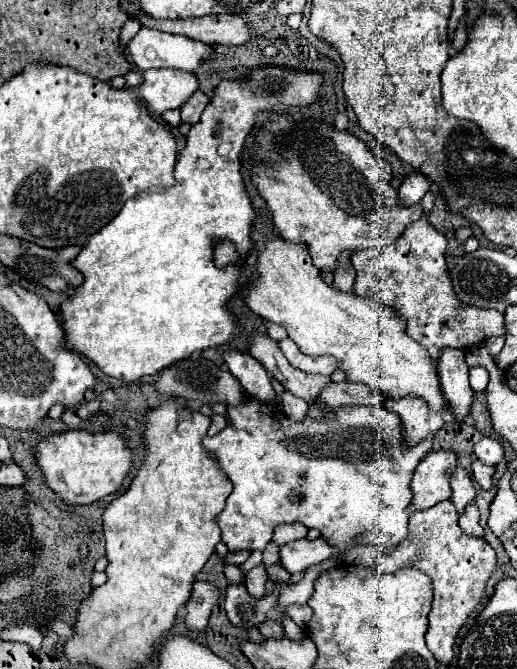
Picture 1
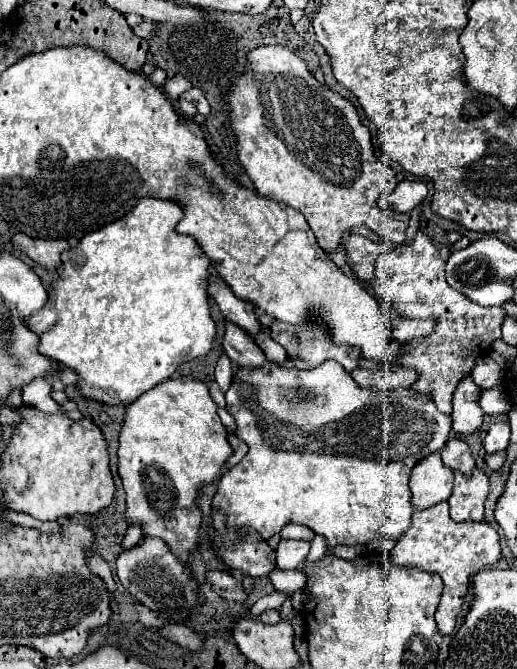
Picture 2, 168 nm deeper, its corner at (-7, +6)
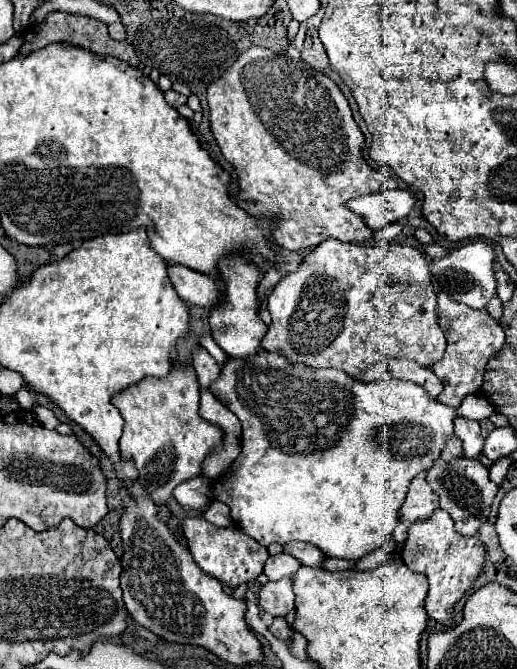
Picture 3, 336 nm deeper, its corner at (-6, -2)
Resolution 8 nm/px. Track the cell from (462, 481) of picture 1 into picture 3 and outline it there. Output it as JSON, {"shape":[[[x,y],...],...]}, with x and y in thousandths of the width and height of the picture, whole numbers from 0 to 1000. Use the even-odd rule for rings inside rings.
{"shape":[[[874,652],[874,655],[863,661],[851,685],[855,685],[859,691],[870,691],[874,685],[886,685],[886,682],[894,682],[894,658],[882,655],[882,652]]]}

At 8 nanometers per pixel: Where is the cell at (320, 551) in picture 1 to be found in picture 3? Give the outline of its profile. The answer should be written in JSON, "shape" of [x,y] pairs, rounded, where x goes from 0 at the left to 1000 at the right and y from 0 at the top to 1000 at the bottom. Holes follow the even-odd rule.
{"shape":[[[538,828],[538,831],[522,831],[511,843],[511,858],[518,861],[518,867],[542,867],[549,861],[565,861],[573,852],[580,849],[580,840],[561,831],[561,828]]]}

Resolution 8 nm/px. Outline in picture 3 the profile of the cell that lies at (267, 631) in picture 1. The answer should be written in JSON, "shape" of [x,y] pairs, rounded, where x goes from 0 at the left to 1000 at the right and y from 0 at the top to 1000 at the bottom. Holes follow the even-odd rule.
{"shape":[[[530,924],[526,936],[522,936],[522,945],[530,951],[538,951],[542,957],[561,957],[565,954],[565,939],[561,939],[561,933],[549,924]]]}

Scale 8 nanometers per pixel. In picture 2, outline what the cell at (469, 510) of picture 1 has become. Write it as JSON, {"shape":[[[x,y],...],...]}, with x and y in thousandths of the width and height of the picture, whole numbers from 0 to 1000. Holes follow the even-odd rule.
{"shape":[[[915,703],[911,714],[899,714],[892,706],[880,706],[876,738],[868,741],[872,774],[880,780],[934,780],[934,750],[946,738],[946,714],[930,703]]]}

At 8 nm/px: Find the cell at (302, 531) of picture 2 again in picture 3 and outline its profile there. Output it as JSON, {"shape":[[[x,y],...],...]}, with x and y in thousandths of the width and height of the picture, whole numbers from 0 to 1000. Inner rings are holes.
{"shape":[[[561,810],[561,813],[549,816],[549,825],[561,828],[561,831],[569,831],[573,837],[580,837],[584,846],[611,849],[627,837],[627,828],[619,822],[611,822],[607,816],[592,813],[592,810]]]}

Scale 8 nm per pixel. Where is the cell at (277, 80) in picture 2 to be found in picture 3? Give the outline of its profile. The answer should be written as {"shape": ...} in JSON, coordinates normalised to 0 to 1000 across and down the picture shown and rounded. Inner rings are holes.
{"shape":[[[487,69],[484,75],[468,78],[468,84],[460,84],[460,93],[453,93],[422,120],[406,123],[398,132],[398,143],[402,143],[402,161],[406,161],[406,197],[422,215],[422,221],[429,224],[433,236],[453,248],[456,263],[460,263],[460,305],[491,326],[503,329],[534,329],[534,341],[526,341],[526,359],[534,359],[545,371],[553,374],[573,374],[573,377],[592,377],[592,371],[611,371],[615,365],[623,365],[623,359],[631,356],[650,356],[662,362],[700,362],[712,353],[720,353],[720,344],[700,332],[696,323],[689,323],[685,317],[669,314],[665,302],[689,293],[704,293],[704,290],[723,290],[735,284],[739,272],[754,266],[754,254],[739,251],[723,254],[720,248],[712,248],[712,242],[700,233],[700,218],[704,218],[704,200],[696,197],[692,185],[681,176],[681,164],[673,149],[665,146],[665,141],[658,138],[658,132],[619,105],[600,102],[596,96],[580,93],[580,90],[565,90],[549,81],[526,78],[511,69]]]}

